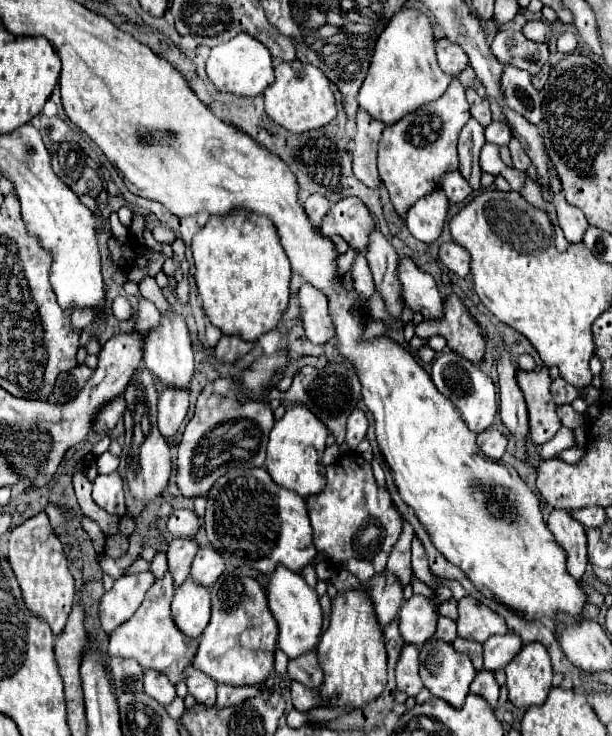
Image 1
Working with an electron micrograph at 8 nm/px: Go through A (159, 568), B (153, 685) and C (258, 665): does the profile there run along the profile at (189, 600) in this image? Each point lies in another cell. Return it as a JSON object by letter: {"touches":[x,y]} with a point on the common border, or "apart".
{"A":"apart","B":"apart","C":{"touches":[210,613]}}

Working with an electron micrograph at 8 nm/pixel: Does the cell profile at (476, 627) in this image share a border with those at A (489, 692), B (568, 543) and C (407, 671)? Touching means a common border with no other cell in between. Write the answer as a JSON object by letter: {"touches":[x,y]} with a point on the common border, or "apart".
{"A":"apart","B":"apart","C":"apart"}

